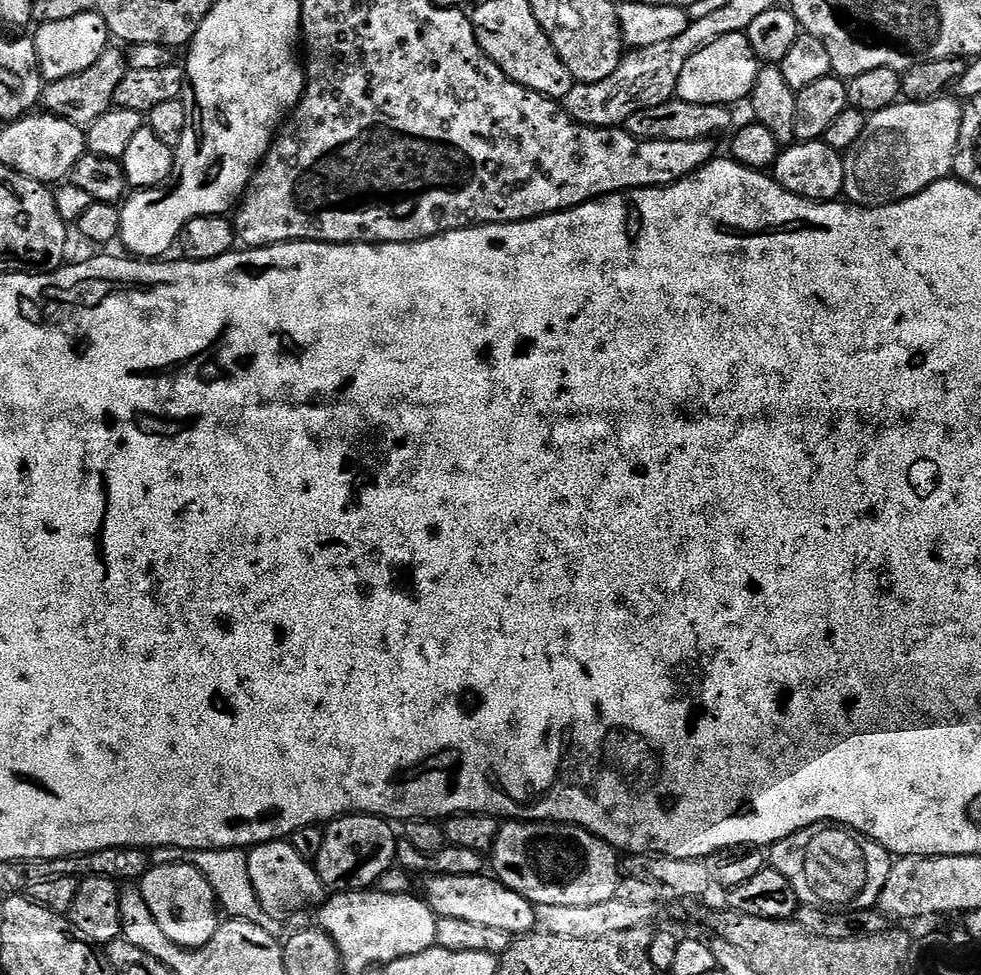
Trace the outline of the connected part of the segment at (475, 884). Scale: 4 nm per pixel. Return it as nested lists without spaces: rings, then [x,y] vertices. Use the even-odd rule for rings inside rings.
[[[495,875],[479,876],[424,876],[422,898],[437,917],[462,918],[465,922],[475,922],[481,926],[491,926],[494,930],[506,930],[506,934],[519,938],[535,933],[538,928],[536,905],[522,898],[510,886],[506,886]]]

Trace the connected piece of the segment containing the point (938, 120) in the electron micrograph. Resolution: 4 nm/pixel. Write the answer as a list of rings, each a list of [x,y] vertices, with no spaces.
[[[948,99],[927,100],[921,104],[901,102],[868,116],[868,125],[866,130],[862,130],[862,138],[858,138],[856,145],[844,156],[843,195],[847,203],[861,208],[896,204],[900,200],[917,196],[934,182],[949,179],[953,175],[952,163],[956,157],[964,110],[955,99]]]

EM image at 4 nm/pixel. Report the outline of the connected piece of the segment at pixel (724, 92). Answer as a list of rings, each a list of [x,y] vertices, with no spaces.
[[[745,33],[726,34],[718,42],[710,42],[710,46],[698,50],[682,66],[675,99],[706,106],[736,106],[739,100],[747,101],[751,97],[761,67],[762,61],[754,54]]]

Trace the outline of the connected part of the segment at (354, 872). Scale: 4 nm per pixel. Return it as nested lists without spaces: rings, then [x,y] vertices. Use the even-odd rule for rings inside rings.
[[[353,814],[327,821],[322,838],[322,851],[314,862],[318,878],[325,889],[337,892],[368,890],[386,870],[396,864],[398,832],[385,817]]]

